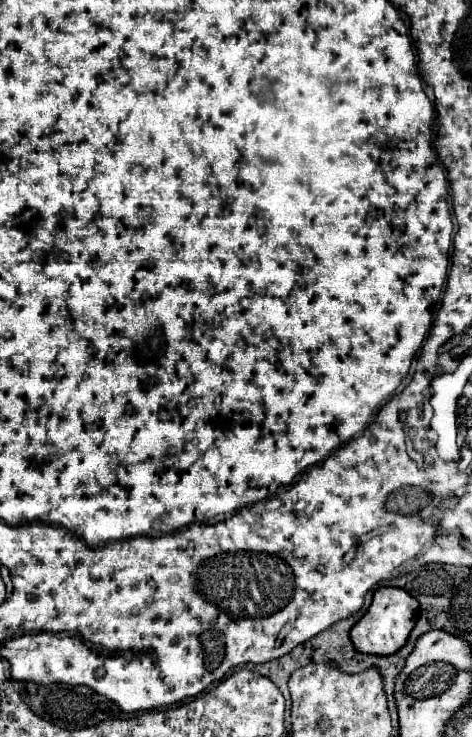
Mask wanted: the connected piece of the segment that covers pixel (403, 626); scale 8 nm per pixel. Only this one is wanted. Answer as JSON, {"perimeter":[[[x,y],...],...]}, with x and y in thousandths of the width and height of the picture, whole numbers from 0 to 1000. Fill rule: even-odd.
{"perimeter":[[[831,795],[801,798],[792,803],[792,814],[788,814],[780,830],[758,841],[758,847],[742,858],[750,879],[758,885],[801,887],[801,890],[826,890],[826,887],[843,885],[860,874],[860,868],[881,847],[881,833],[886,833],[886,814],[873,811],[860,801],[831,798]]]}

